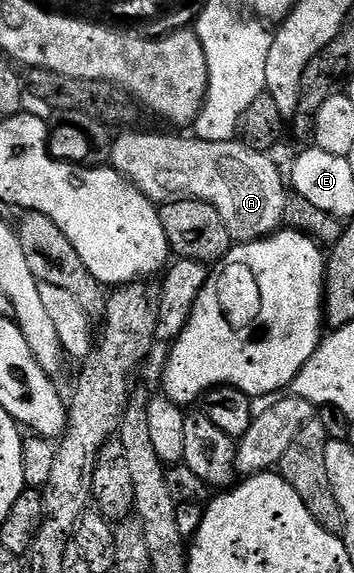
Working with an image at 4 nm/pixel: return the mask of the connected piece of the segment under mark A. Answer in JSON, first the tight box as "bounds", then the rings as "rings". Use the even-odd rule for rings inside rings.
{"bounds":[108,130,287,242],"rings":[[[137,130],[122,131],[125,133],[114,139],[108,163],[138,188],[148,200],[158,205],[167,204],[171,200],[207,202],[215,206],[215,210],[219,210],[219,218],[223,218],[223,226],[227,226],[227,234],[231,234],[234,242],[264,240],[282,227],[285,219],[287,180],[283,172],[277,169],[272,155],[249,148],[237,138],[227,142],[207,142],[189,134],[152,136],[149,132],[133,131]]]}

